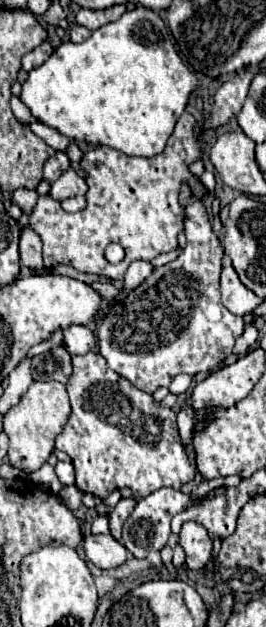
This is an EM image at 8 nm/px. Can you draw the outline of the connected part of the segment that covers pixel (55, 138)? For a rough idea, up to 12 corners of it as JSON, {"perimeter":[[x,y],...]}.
{"perimeter":[[34,122],[32,130],[54,150],[66,150],[68,138],[58,130]]}

